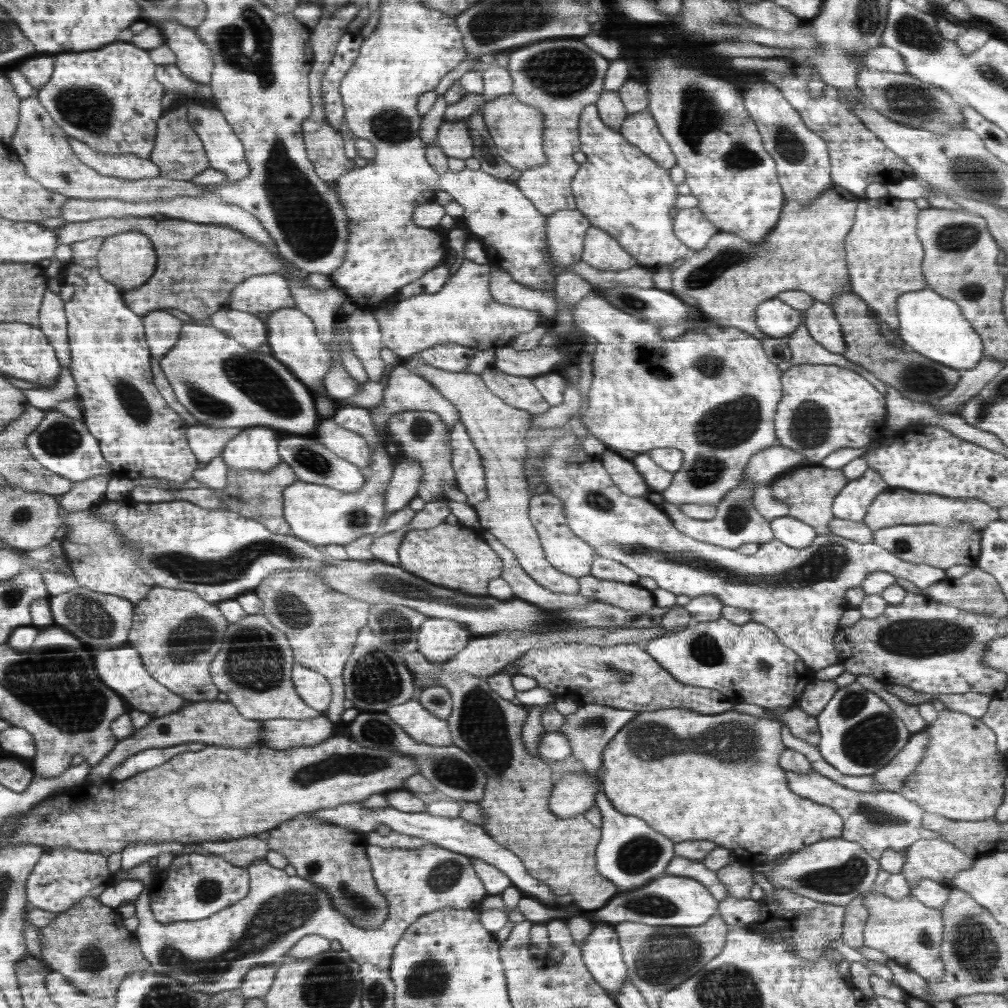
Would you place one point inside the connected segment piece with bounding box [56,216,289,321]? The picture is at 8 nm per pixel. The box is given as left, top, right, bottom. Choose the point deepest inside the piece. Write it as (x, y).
(199, 265)

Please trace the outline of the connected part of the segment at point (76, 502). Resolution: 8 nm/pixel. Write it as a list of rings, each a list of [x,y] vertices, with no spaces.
[[[99,476],[83,480],[82,483],[73,483],[73,487],[66,494],[58,496],[58,504],[65,511],[74,512],[87,509],[105,498],[108,481],[108,477]]]

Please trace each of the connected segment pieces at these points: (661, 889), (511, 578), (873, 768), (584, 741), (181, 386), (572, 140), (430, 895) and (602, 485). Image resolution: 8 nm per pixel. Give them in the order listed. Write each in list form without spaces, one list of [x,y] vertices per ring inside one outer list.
[[[664,873],[640,888],[627,890],[612,897],[603,908],[592,911],[594,920],[591,923],[602,921],[616,926],[628,921],[660,928],[696,927],[717,915],[718,903],[701,882]]]
[[[486,531],[482,535],[484,541],[494,548],[494,552],[502,561],[501,578],[510,585],[515,597],[544,609],[572,608],[573,606],[588,606],[593,600],[587,599],[579,592],[575,595],[557,595],[544,585],[532,580],[527,572],[519,565],[515,553],[499,541],[494,534]]]
[[[856,680],[851,685],[839,688],[815,717],[818,732],[821,734],[817,747],[822,758],[847,776],[873,776],[903,749],[912,735],[902,719],[894,714],[892,708],[881,697],[865,689]]]
[[[585,704],[579,706],[576,712],[566,715],[564,725],[560,727],[570,741],[573,758],[580,759],[584,764],[586,776],[590,778],[598,778],[598,771],[601,765],[600,756],[604,747],[612,740],[612,737],[627,723],[636,716],[636,712],[628,712],[628,710],[620,710],[608,706],[600,706],[598,704]]]
[[[184,323],[178,343],[160,360],[160,367],[169,380],[178,402],[199,420],[202,425],[213,428],[269,427],[270,429],[286,430],[286,433],[304,435],[319,432],[320,416],[314,408],[314,400],[308,392],[308,387],[300,382],[287,369],[287,366],[259,350],[244,348],[238,341],[232,340],[226,333],[212,326]]]
[[[580,38],[562,40],[545,40],[532,43],[509,53],[509,62],[506,68],[510,71],[513,80],[511,93],[516,100],[532,108],[538,108],[545,114],[546,130],[543,132],[543,148],[546,150],[547,162],[522,171],[522,175],[514,182],[529,197],[535,207],[546,216],[560,210],[577,208],[576,199],[571,189],[572,179],[575,177],[580,164],[574,161],[572,154],[579,151],[579,116],[582,110],[590,104],[596,104],[605,89],[604,77],[611,61],[601,58],[594,50],[590,50]]]
[[[430,842],[424,843],[424,847],[420,849],[386,849],[377,845],[371,845],[367,848],[367,853],[369,856],[369,860],[372,864],[373,875],[376,880],[376,885],[380,892],[383,893],[383,896],[386,897],[388,901],[390,901],[391,907],[391,916],[387,920],[386,923],[383,924],[382,927],[378,929],[362,929],[356,928],[354,924],[351,923],[350,920],[346,916],[343,916],[342,913],[336,910],[335,905],[333,904],[333,900],[331,896],[321,889],[317,887],[311,880],[306,880],[304,877],[295,875],[289,876],[286,874],[284,869],[276,868],[272,865],[268,860],[258,859],[252,863],[252,896],[248,896],[248,900],[239,900],[236,904],[232,904],[225,911],[216,912],[216,915],[210,916],[208,919],[196,920],[196,921],[180,921],[179,923],[170,923],[170,924],[162,924],[159,921],[155,920],[154,914],[150,909],[150,891],[149,888],[142,891],[138,898],[135,900],[134,906],[136,907],[136,917],[140,921],[140,925],[136,929],[136,936],[139,937],[139,944],[142,946],[143,955],[147,957],[150,961],[150,969],[155,973],[160,972],[160,974],[171,976],[174,980],[180,981],[182,984],[187,985],[192,990],[197,990],[198,992],[203,992],[205,995],[210,995],[211,997],[218,992],[222,992],[224,990],[234,990],[235,988],[239,988],[243,984],[243,980],[247,976],[247,972],[251,970],[251,968],[258,967],[259,965],[272,965],[280,962],[284,956],[288,955],[291,948],[295,946],[296,943],[299,942],[300,939],[304,939],[310,935],[320,935],[328,940],[338,940],[342,945],[342,950],[351,953],[351,956],[361,965],[364,963],[372,963],[375,964],[378,968],[384,969],[385,971],[390,972],[392,958],[394,956],[394,950],[396,946],[399,944],[400,937],[406,929],[409,928],[418,918],[421,918],[423,915],[439,911],[444,908],[456,908],[456,909],[470,909],[472,903],[480,902],[480,900],[487,897],[487,889],[483,884],[483,881],[480,880],[480,877],[474,868],[474,863],[472,863],[472,858],[467,855],[462,855],[461,853],[452,852],[450,849],[441,848],[439,845],[432,844]]]
[[[572,430],[562,432],[546,458],[541,460],[543,468],[539,472],[538,483],[547,483],[548,491],[559,496],[571,531],[588,543],[596,555],[631,568],[639,577],[649,577],[656,581],[660,588],[674,594],[686,594],[691,599],[702,595],[714,595],[721,600],[723,606],[745,608],[751,612],[752,621],[767,626],[784,646],[796,652],[804,664],[815,671],[837,663],[833,640],[839,629],[838,621],[849,607],[844,599],[846,590],[860,586],[862,580],[874,572],[888,572],[895,578],[912,582],[922,590],[946,578],[945,570],[930,565],[904,562],[874,541],[862,544],[834,533],[816,535],[810,546],[801,549],[789,547],[781,540],[773,538],[770,542],[759,545],[757,552],[750,555],[738,553],[736,549],[700,542],[676,530],[671,518],[660,505],[651,502],[648,497],[624,494],[613,483],[600,460],[592,459],[584,453],[582,445],[578,443],[578,437]]]

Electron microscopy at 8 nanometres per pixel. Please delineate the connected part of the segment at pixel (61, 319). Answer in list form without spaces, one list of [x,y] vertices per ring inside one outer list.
[[[50,291],[46,292],[43,297],[42,310],[39,312],[40,319],[40,330],[46,334],[47,340],[51,342],[54,348],[54,353],[56,353],[56,358],[62,367],[70,370],[72,374],[72,369],[70,369],[70,348],[68,348],[68,332],[67,332],[67,314],[65,313],[65,308],[60,296],[58,294]]]

